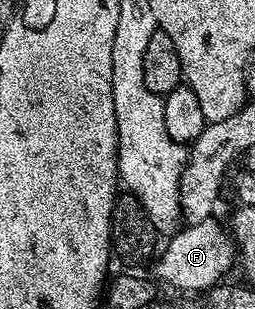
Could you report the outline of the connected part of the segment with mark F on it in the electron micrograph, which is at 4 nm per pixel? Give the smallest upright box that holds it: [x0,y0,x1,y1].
[155,218,238,292]

